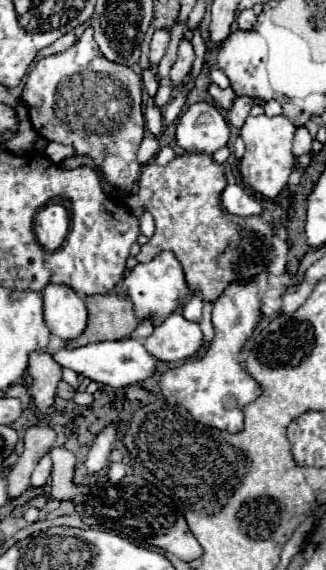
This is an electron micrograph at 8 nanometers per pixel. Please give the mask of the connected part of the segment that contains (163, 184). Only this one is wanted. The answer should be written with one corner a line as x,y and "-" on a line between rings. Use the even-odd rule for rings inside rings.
186,153
178,155
168,165
156,165
156,163
144,165
142,175
138,179
138,193
126,199
126,205
132,211
146,209
152,213
156,223
154,237
146,245
142,245
142,251
136,259
140,263
146,263
152,261
162,251
172,251
182,265
188,289
192,293
200,293
202,301
206,303
214,303
222,295
222,289
226,289
230,281
238,281
238,277
260,277
260,273
268,271
268,263
274,253
272,223
266,221
262,215
236,217
226,213
226,209
222,209
222,197
220,197
222,189
226,189
224,167
218,165
208,153

